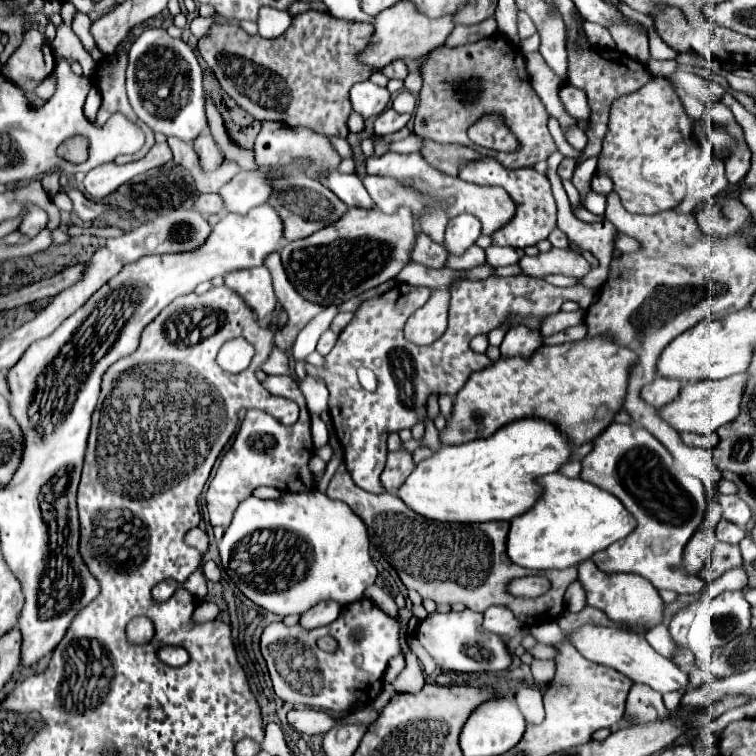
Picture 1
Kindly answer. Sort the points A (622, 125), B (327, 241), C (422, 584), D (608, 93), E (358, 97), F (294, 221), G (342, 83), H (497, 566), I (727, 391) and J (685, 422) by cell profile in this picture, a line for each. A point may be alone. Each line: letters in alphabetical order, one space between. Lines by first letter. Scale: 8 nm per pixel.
A
B
C H
D
E
F
G
I J

